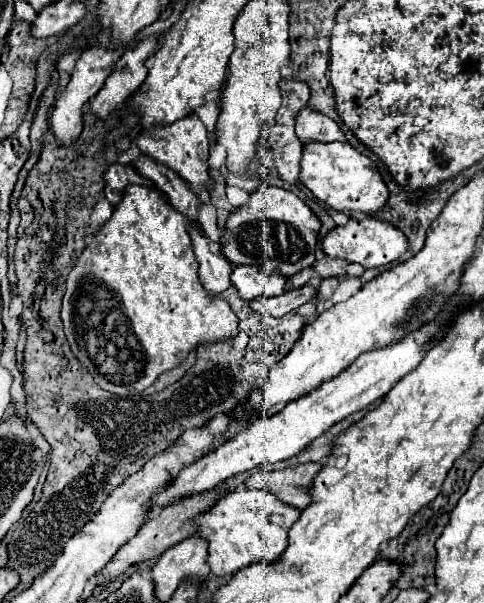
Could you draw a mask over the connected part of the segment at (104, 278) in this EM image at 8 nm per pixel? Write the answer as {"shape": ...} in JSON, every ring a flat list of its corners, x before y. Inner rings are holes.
{"shape":[[129,186,113,216,97,230,75,266,67,274,61,320,71,352,93,374,95,382,115,394,143,392,165,370,179,366,203,342,217,342,237,334,237,316,225,300,211,296,199,282,187,218,181,216,155,186]]}

